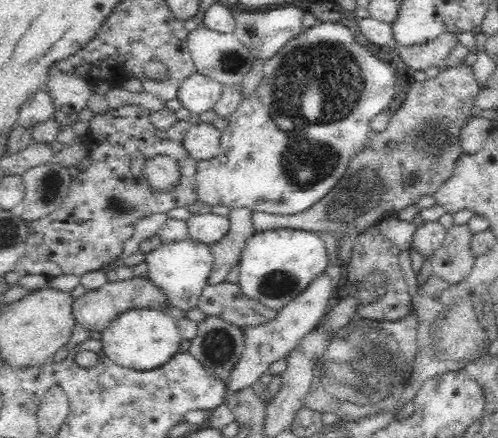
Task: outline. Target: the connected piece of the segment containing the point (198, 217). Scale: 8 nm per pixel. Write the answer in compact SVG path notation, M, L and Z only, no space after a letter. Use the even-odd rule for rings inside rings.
M214 213L195 214L186 220L188 238L196 242L213 244L228 232L228 217Z

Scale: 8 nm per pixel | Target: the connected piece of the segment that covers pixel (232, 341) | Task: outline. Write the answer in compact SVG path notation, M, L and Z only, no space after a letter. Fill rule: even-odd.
M207 316L198 323L196 336L190 342L188 352L224 383L245 349L242 328L217 316Z

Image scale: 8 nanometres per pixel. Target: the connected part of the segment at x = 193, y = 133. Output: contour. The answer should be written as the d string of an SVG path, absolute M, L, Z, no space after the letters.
M200 121L193 125L184 140L181 141L183 148L192 159L208 160L214 158L221 150L221 134L213 126Z

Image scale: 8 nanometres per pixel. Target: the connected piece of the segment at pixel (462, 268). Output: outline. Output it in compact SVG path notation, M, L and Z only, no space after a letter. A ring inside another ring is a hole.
M467 224L453 225L445 234L444 243L431 258L432 274L449 284L462 282L475 262L471 252L472 231Z

